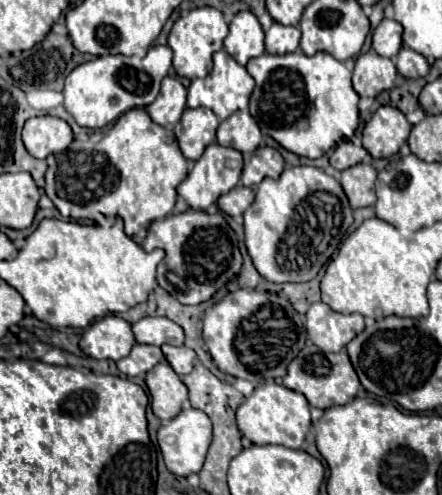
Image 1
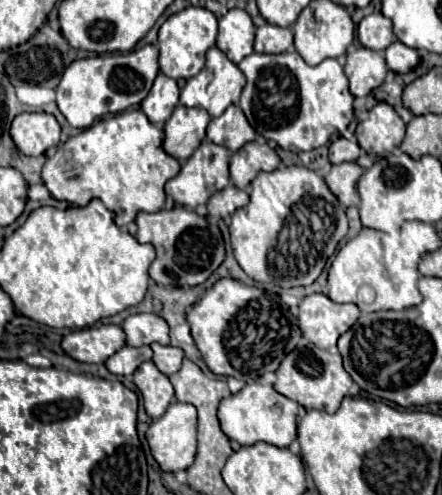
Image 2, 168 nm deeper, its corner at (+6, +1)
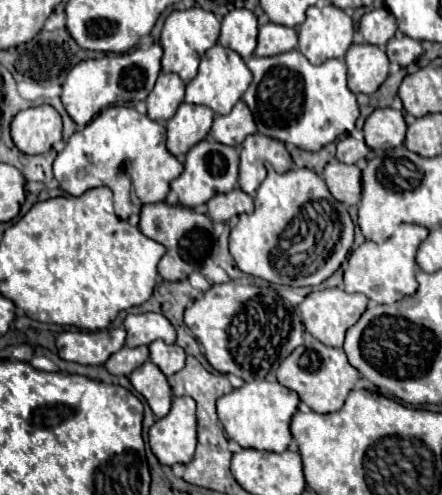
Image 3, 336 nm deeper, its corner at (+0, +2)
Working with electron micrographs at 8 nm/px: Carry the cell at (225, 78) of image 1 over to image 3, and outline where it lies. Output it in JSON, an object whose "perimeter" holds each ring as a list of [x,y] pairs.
{"perimeter":[[[216,44],[204,54],[198,68],[198,76],[186,84],[184,101],[208,106],[216,114],[230,114],[232,106],[242,98],[250,82],[252,82],[252,72],[248,70],[246,62],[234,50]]]}

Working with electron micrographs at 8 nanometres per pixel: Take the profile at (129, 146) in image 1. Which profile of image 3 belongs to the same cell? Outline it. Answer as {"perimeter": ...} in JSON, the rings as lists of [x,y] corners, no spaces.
{"perimeter":[[[110,106],[88,126],[72,134],[66,148],[54,160],[54,178],[70,196],[82,196],[90,188],[106,186],[114,192],[116,216],[128,220],[144,204],[164,202],[172,178],[180,176],[184,164],[166,150],[162,124],[136,112],[132,106]]]}

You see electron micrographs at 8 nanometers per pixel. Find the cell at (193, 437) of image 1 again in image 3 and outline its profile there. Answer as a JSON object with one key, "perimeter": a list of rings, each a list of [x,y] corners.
{"perimeter":[[[188,396],[174,398],[168,416],[150,428],[148,440],[162,464],[188,464],[196,452],[196,402]]]}

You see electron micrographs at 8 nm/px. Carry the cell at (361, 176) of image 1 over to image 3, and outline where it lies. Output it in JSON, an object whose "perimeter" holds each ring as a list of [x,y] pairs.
{"perimeter":[[[336,160],[324,168],[324,180],[330,194],[346,206],[360,202],[360,176],[362,172],[356,164],[342,164]]]}

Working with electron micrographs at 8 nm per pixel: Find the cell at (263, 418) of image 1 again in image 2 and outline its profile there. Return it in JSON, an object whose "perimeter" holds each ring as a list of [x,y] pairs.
{"perimeter":[[[259,381],[222,399],[222,403],[218,405],[218,419],[224,435],[232,441],[238,441],[240,445],[254,445],[258,441],[264,441],[274,447],[288,447],[296,439],[296,415],[296,401],[284,397],[272,385],[262,385]]]}

